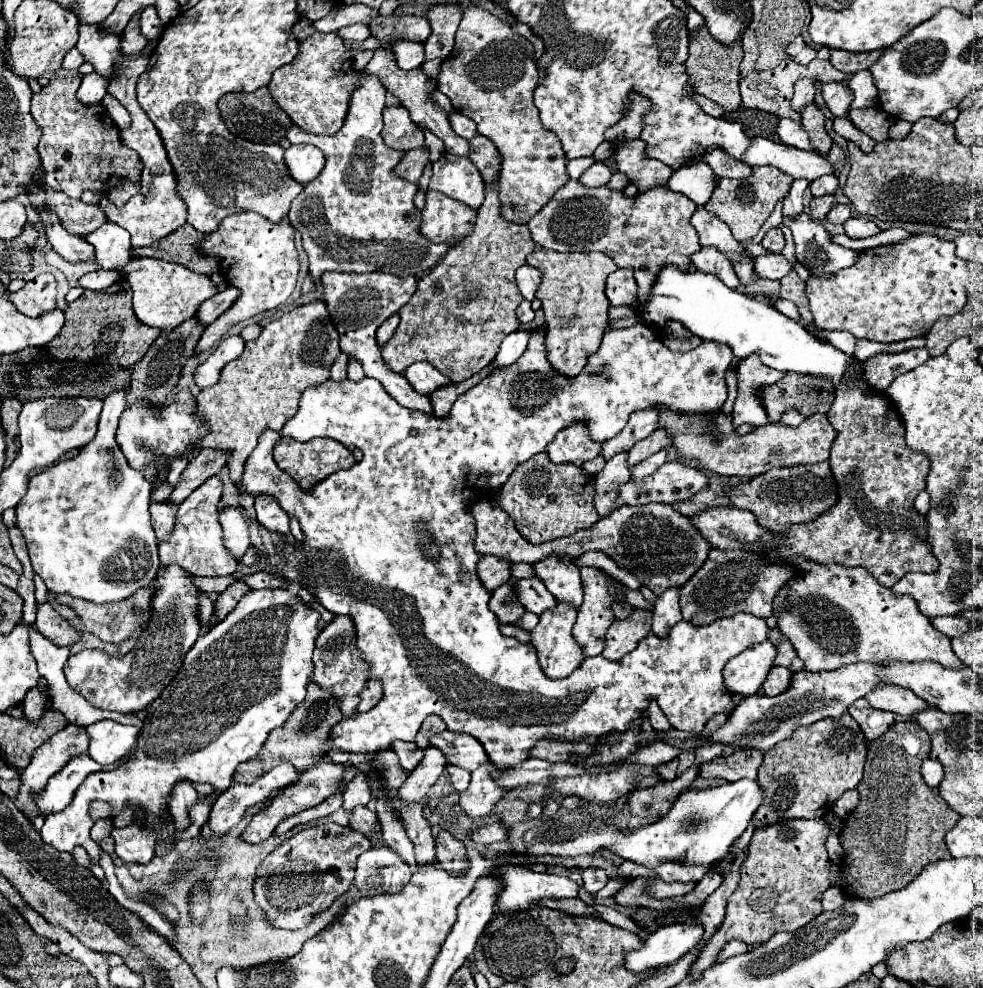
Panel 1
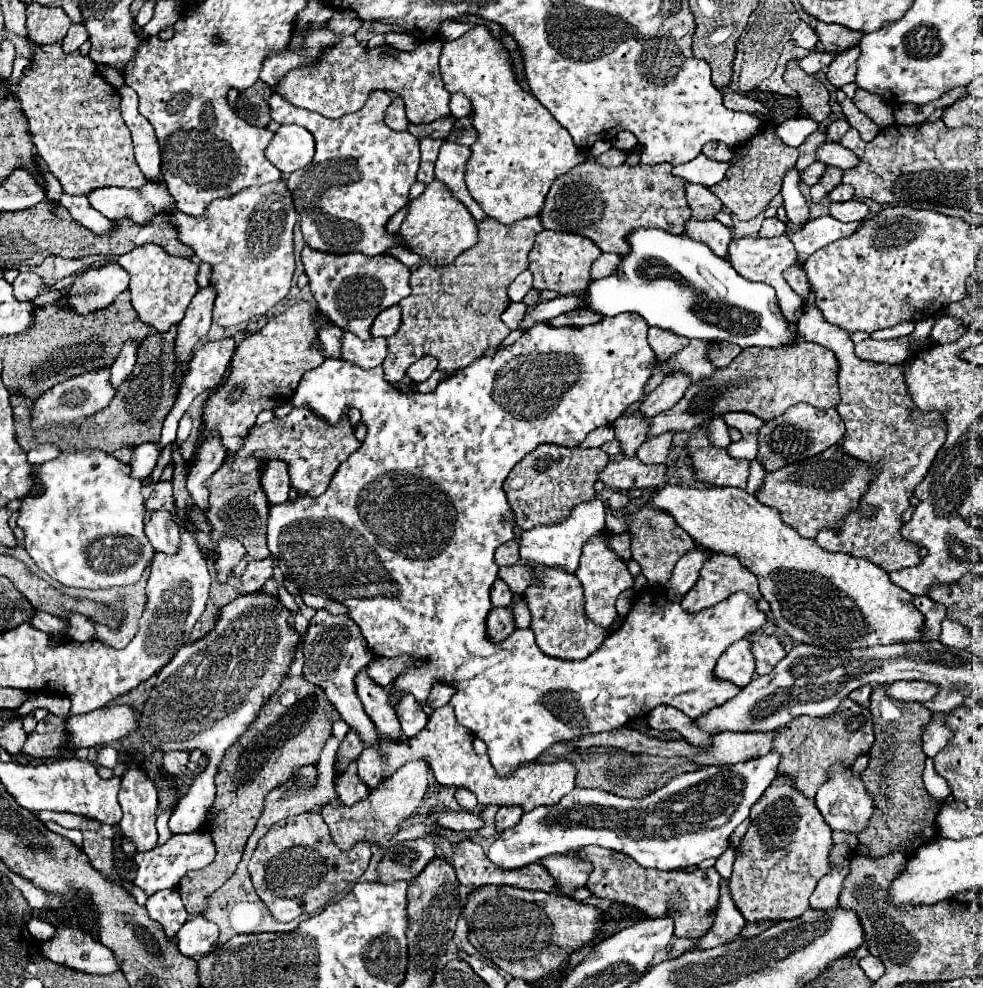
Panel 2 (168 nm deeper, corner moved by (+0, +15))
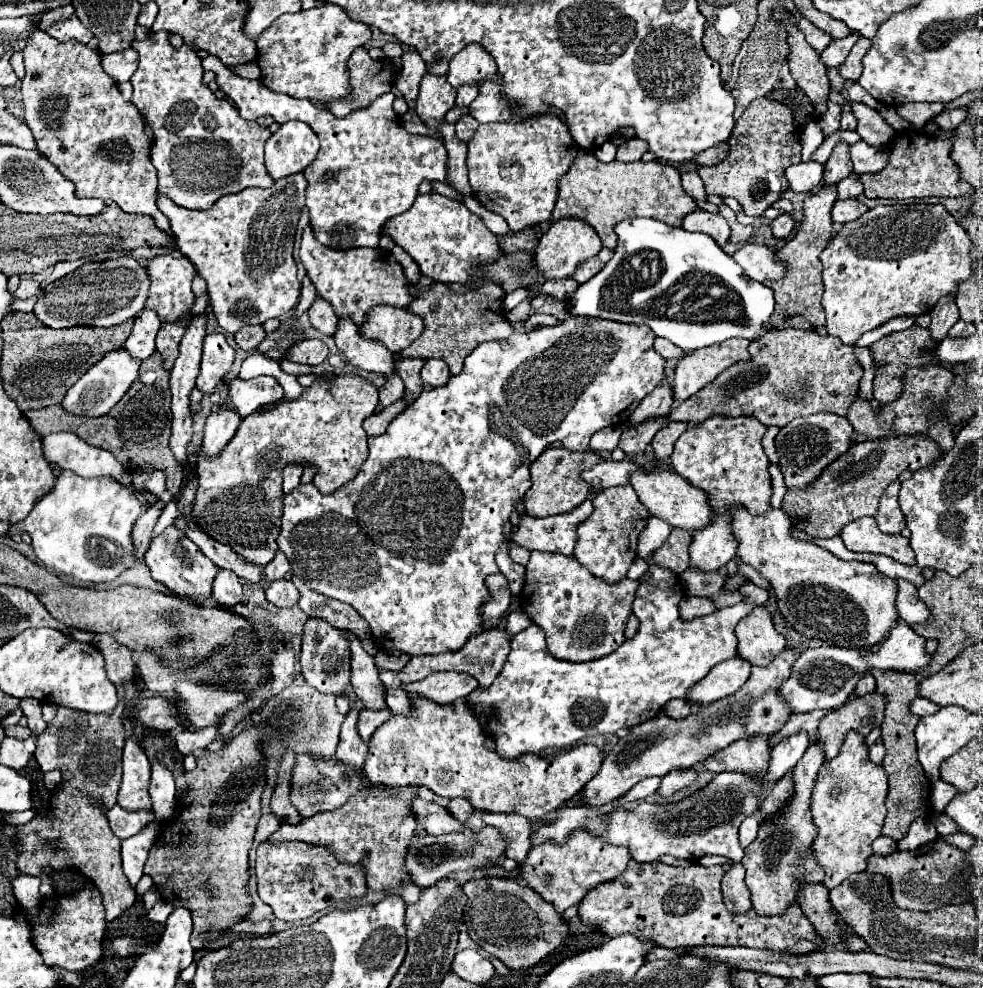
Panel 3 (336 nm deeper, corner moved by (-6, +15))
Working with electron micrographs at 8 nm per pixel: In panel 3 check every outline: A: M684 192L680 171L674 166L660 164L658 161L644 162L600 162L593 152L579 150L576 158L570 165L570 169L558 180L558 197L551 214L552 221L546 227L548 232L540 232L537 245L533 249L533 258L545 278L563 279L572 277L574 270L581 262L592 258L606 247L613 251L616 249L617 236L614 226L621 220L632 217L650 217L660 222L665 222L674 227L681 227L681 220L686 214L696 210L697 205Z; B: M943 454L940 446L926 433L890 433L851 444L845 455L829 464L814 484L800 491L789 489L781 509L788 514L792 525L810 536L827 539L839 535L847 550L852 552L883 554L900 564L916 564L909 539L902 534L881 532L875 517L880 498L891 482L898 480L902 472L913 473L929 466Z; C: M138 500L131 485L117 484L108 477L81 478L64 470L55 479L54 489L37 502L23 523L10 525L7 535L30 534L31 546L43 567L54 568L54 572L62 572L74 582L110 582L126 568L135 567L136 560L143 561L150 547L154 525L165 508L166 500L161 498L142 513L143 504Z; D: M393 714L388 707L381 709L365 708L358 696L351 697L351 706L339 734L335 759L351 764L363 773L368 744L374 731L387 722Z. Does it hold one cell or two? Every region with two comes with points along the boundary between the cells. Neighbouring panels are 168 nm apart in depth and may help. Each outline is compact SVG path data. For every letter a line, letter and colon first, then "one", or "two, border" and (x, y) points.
A: two, border (552, 220), (561, 217), (579, 217), (584, 219), (595, 230), (603, 246)
B: two, border (874, 517), (858, 517), (850, 521), (839, 534)
C: two, border (141, 512), (135, 519), (130, 533), (132, 555), (136, 559)
D: two, border (364, 706), (358, 714), (356, 728), (359, 735), (366, 740)

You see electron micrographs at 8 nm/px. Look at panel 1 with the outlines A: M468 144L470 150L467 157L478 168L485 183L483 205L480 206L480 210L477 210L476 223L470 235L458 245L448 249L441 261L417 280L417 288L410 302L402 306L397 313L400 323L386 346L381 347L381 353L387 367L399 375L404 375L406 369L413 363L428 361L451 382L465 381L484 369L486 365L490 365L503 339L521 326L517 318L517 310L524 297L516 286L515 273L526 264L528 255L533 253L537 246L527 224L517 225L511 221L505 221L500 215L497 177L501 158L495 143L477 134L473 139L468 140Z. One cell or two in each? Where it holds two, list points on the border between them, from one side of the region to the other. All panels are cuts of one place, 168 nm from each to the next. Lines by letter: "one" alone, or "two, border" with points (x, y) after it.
A: one

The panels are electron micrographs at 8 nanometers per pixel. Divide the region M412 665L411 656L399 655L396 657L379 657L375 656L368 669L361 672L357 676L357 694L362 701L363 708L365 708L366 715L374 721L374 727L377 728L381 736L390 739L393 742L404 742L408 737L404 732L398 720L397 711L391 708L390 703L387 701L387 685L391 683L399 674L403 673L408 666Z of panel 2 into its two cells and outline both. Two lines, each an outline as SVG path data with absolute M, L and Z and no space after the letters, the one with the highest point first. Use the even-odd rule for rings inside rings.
M399 655L396 657L375 656L365 671L374 683L387 688L387 685L389 685L395 677L403 673L403 671L411 665L412 661L409 655Z
M366 671L357 676L356 683L357 694L362 701L366 715L374 721L374 727L380 735L393 742L408 740L401 728L397 711L391 708L387 701L387 688L374 683Z

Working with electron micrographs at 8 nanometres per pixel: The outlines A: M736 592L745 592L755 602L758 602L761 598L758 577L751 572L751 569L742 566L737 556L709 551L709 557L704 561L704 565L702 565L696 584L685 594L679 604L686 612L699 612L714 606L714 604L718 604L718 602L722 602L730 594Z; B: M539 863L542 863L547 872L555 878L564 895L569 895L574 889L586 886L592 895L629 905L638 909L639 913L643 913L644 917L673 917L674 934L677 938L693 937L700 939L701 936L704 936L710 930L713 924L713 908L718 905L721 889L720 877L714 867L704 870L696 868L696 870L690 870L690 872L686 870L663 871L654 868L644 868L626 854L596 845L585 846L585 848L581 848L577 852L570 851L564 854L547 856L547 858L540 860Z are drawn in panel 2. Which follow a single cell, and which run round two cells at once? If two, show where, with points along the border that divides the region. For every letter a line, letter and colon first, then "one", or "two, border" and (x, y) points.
A: one
B: two, border (576, 852), (580, 859), (589, 861), (592, 864), (592, 872), (585, 885)

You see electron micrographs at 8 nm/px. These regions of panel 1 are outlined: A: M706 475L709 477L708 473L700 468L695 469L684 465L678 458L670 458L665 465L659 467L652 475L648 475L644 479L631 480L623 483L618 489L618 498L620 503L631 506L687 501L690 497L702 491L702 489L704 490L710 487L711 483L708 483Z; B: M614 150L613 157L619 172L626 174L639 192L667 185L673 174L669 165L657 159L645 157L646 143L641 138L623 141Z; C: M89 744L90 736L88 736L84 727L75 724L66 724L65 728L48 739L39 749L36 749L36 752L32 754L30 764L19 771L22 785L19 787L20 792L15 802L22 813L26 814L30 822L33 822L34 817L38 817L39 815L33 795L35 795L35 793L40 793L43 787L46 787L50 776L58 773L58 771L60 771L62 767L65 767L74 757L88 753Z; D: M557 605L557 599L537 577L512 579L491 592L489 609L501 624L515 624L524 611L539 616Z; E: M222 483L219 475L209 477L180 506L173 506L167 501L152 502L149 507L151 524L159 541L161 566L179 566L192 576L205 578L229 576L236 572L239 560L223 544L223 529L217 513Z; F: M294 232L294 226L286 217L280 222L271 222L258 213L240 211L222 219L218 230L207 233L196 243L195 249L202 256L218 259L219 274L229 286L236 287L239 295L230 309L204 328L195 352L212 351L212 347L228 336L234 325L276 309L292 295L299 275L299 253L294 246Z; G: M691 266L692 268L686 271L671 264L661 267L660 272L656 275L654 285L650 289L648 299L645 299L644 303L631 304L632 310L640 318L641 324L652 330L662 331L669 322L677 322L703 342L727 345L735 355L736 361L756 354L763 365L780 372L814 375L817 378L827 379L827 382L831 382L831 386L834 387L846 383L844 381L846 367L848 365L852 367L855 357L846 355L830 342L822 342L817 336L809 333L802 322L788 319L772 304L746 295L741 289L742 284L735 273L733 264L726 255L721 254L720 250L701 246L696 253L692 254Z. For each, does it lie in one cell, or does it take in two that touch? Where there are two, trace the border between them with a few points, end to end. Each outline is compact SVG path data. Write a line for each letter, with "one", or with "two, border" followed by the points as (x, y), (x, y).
A: one
B: one
C: one
D: two, border (512, 582), (511, 586), (515, 596), (526, 610)
E: two, border (179, 506), (175, 515), (172, 532), (165, 541), (159, 542)
F: one
G: two, border (692, 267), (714, 274), (732, 289), (740, 289)

